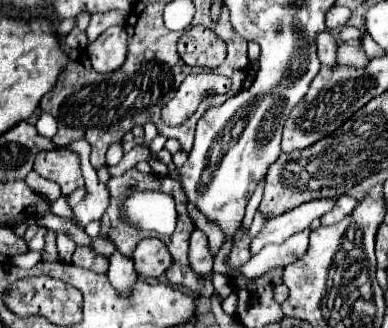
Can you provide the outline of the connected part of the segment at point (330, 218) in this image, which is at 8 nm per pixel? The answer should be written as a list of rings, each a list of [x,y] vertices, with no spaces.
[[[348,194],[340,196],[340,198],[338,198],[338,202],[336,202],[336,206],[334,206],[334,210],[332,210],[332,212],[328,212],[328,214],[324,214],[322,224],[324,224],[324,226],[338,224],[342,218],[346,218],[348,214],[352,214],[352,210],[354,210],[356,206],[358,206],[358,200],[354,200],[352,196],[348,196]]]

